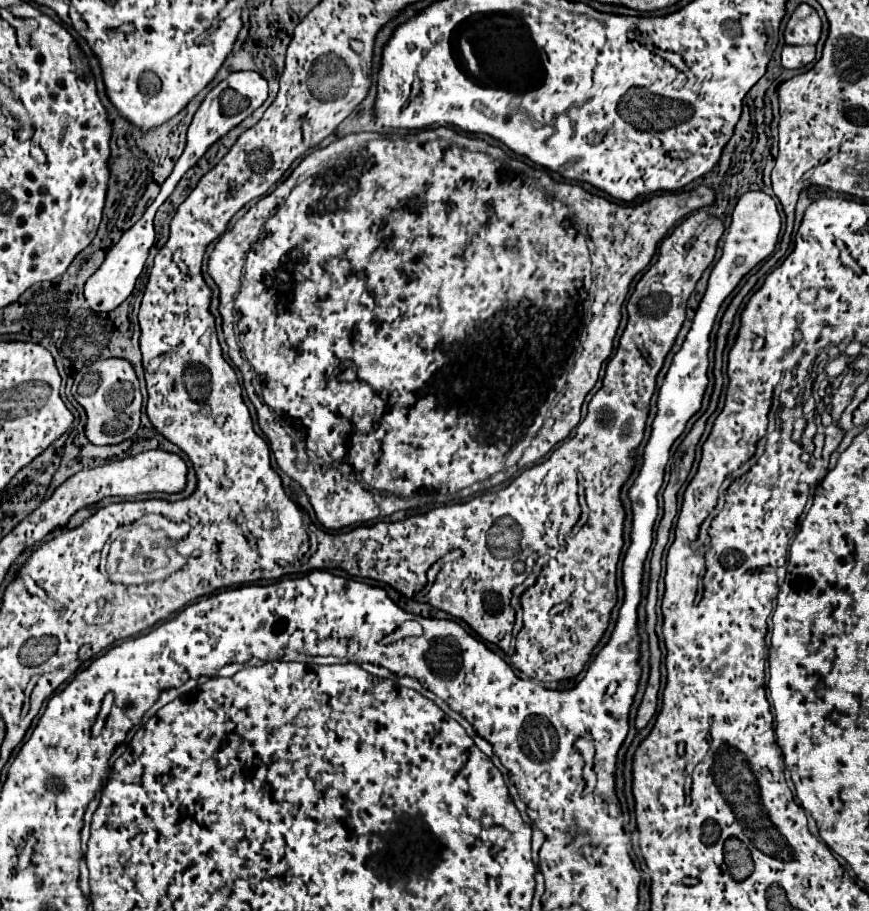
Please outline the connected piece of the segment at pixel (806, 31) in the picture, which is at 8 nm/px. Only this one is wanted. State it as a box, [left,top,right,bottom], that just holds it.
[785,3,821,45]

